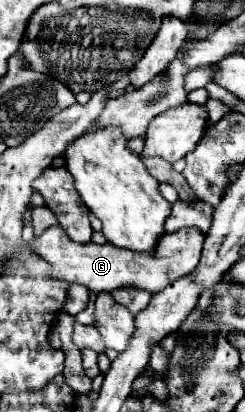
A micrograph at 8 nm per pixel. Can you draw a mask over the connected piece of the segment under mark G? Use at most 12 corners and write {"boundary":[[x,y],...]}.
{"boundary":[[61,226],[33,242],[47,278],[91,294],[149,294],[191,274],[205,234],[165,234],[155,254],[77,244]]}

